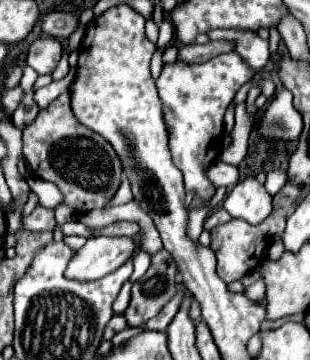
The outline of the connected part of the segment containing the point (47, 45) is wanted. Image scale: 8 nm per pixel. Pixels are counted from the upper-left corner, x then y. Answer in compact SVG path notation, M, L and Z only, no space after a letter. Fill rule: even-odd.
M43 37L43 39L37 39L37 41L29 47L27 63L29 63L39 75L45 75L45 73L53 73L53 69L57 67L61 55L63 55L61 43L59 43L55 37Z

